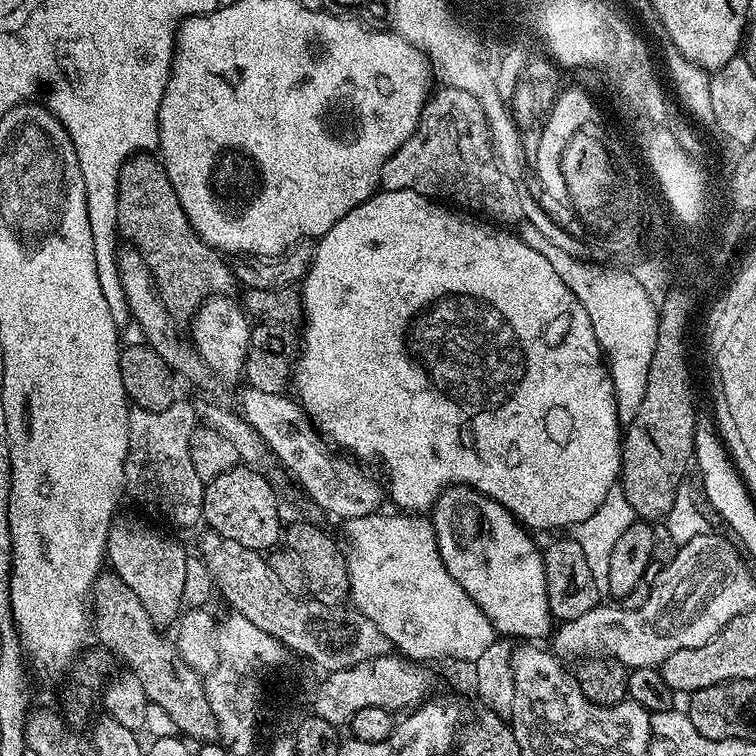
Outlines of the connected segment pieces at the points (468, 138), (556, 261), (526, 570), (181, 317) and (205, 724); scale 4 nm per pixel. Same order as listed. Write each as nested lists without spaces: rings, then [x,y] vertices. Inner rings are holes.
[[[444,86],[440,90],[437,96],[435,93],[425,103],[424,114],[420,118],[420,127],[416,129],[416,133],[382,166],[380,188],[386,192],[414,190],[414,194],[422,194],[437,202],[459,206],[472,214],[483,214],[501,225],[515,225],[522,218],[522,188],[512,181],[513,173],[493,152],[479,100],[460,89]]]
[[[518,224],[518,234],[526,246],[534,246],[550,266],[566,282],[566,286],[582,302],[586,314],[590,314],[590,322],[594,326],[594,338],[598,338],[601,353],[610,365],[610,375],[616,409],[620,415],[621,425],[627,426],[634,418],[638,406],[642,406],[642,398],[646,394],[646,382],[650,370],[650,358],[654,358],[654,346],[658,342],[657,301],[652,301],[650,293],[644,289],[639,275],[619,266],[591,264],[591,259],[571,257],[555,244],[548,244],[532,224]]]
[[[454,484],[440,493],[430,509],[430,519],[438,542],[438,554],[446,570],[450,570],[450,578],[466,590],[501,637],[521,636],[519,639],[524,642],[540,642],[544,635],[547,637],[553,631],[554,617],[546,598],[544,557],[538,544],[536,548],[535,542],[528,537],[531,536],[529,529],[515,520],[511,512],[478,490],[465,484]]]
[[[137,154],[129,158],[128,161],[124,163],[122,166],[122,170],[120,171],[120,177],[118,178],[118,182],[116,183],[118,186],[118,218],[116,219],[116,227],[118,229],[119,235],[121,237],[124,236],[129,245],[138,250],[138,254],[142,256],[146,266],[150,268],[150,274],[154,278],[154,282],[158,286],[158,290],[160,291],[160,297],[162,298],[162,302],[166,306],[166,310],[170,312],[170,314],[175,318],[178,322],[188,322],[191,321],[192,317],[196,315],[196,311],[200,309],[201,304],[204,303],[205,300],[210,296],[225,296],[227,297],[229,293],[232,291],[232,287],[237,287],[238,281],[235,276],[232,274],[232,266],[231,263],[217,249],[212,248],[205,242],[201,236],[192,229],[190,226],[190,222],[186,218],[186,210],[182,210],[182,202],[178,202],[178,194],[174,190],[174,186],[170,182],[170,178],[166,174],[166,170],[164,169],[163,163],[155,155],[152,154]]]
[[[101,571],[99,578],[94,582],[90,597],[90,616],[94,621],[95,639],[96,636],[100,639],[97,640],[99,647],[107,648],[117,661],[125,660],[128,663],[126,664],[127,671],[132,672],[137,676],[138,681],[142,682],[149,701],[153,705],[161,707],[162,710],[166,710],[176,726],[177,733],[183,734],[189,741],[196,740],[195,742],[212,742],[219,737],[218,722],[214,722],[214,710],[210,710],[210,702],[206,699],[205,677],[199,676],[193,668],[186,666],[175,643],[169,637],[167,640],[160,633],[163,631],[150,618],[142,598],[138,598],[138,594],[134,594],[134,590],[130,590],[130,586],[126,586],[126,582],[122,582],[122,578],[117,572]]]

